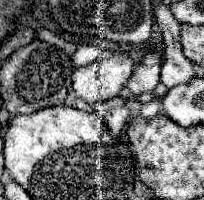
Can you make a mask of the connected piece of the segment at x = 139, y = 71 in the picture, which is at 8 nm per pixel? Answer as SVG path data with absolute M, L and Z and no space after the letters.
M147 54L139 66L133 70L131 78L127 80L125 88L133 94L139 96L143 92L151 92L155 90L155 86L159 84L159 72L161 72L161 64L159 64L159 56L157 54Z

